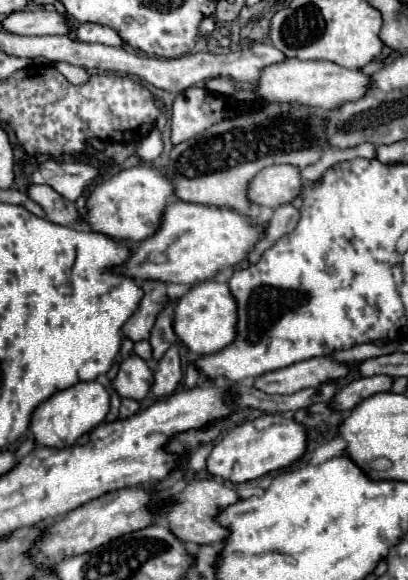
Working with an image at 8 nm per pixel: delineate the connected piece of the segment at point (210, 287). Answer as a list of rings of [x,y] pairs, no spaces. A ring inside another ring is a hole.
[[[204,281],[190,289],[182,299],[176,303],[176,317],[174,317],[174,331],[178,339],[198,357],[218,353],[220,349],[228,347],[236,339],[236,323],[238,323],[238,305],[230,293],[226,283],[218,281]]]

